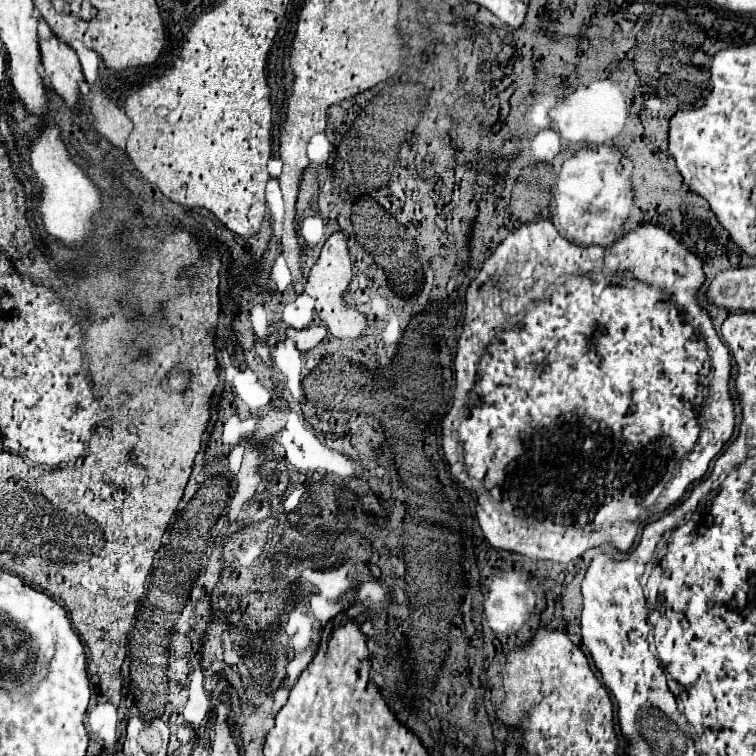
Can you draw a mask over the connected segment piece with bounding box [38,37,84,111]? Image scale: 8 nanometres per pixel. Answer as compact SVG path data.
M58 37L40 39L40 59L42 67L58 95L64 97L64 101L78 111L78 87L84 81L82 67L78 61L78 55L74 49L64 43Z

